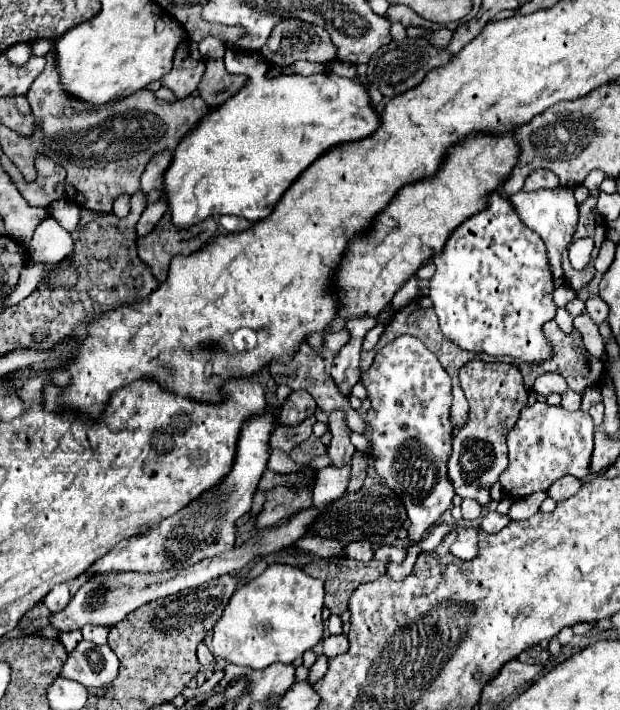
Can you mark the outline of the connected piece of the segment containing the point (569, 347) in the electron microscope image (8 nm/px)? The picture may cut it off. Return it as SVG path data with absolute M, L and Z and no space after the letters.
M549 321L549 323L543 327L543 333L545 333L545 337L551 341L551 345L555 347L555 357L553 357L551 361L545 361L545 363L525 363L525 361L511 359L511 363L515 363L517 369L519 369L521 375L523 375L523 383L525 383L527 393L531 393L533 381L535 381L539 375L549 373L549 371L563 375L567 383L569 383L569 387L571 387L575 393L579 393L579 395L583 395L587 387L597 387L597 385L599 385L599 381L603 379L603 361L597 359L597 357L591 357L591 355L587 353L579 331L573 329L571 335L565 335L565 333L559 329L559 325L557 325L555 321Z

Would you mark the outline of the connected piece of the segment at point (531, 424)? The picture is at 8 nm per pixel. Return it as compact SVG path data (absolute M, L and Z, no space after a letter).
M543 401L525 407L519 421L507 435L509 465L499 479L503 491L515 499L521 499L537 491L547 491L555 479L565 475L585 479L589 475L589 461L593 453L593 433L595 427L591 415L581 409L567 413L563 407L551 407Z

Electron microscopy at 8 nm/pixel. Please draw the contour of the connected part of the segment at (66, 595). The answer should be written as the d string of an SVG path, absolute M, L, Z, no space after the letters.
M65 583L53 587L51 593L43 599L43 603L47 605L47 609L51 613L57 613L57 611L65 609L65 605L69 605L69 601L71 601L71 593L69 593L69 587Z

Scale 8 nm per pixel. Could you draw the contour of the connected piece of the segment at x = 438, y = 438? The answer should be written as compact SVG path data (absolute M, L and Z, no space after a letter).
M401 335L395 341L387 343L383 349L377 351L375 361L369 371L361 373L361 383L369 391L371 409L367 411L367 425L371 431L371 447L375 457L375 469L377 475L385 479L389 489L393 489L397 495L401 495L407 515L411 519L409 531L409 545L385 545L375 549L375 559L381 563L401 563L407 555L407 549L415 543L419 543L425 535L425 531L453 505L453 485L447 479L447 461L451 455L451 441L453 441L453 425L449 421L451 411L451 377L441 367L439 359L413 335Z

